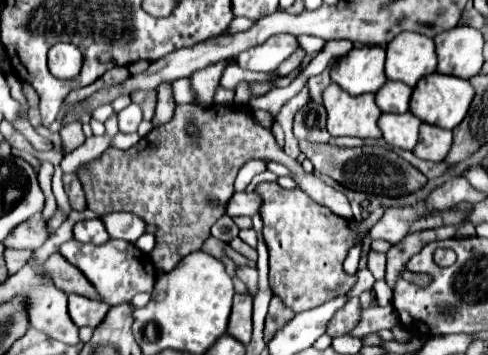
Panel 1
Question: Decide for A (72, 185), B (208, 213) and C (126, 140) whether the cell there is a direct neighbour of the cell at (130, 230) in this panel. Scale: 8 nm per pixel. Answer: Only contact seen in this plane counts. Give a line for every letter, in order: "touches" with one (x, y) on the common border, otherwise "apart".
A: apart
B: touches (126, 211)
C: apart

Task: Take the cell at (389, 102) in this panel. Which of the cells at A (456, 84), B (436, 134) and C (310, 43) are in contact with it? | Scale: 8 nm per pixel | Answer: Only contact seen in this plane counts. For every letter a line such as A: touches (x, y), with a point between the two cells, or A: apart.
A: touches (409, 98)
B: apart
C: apart

